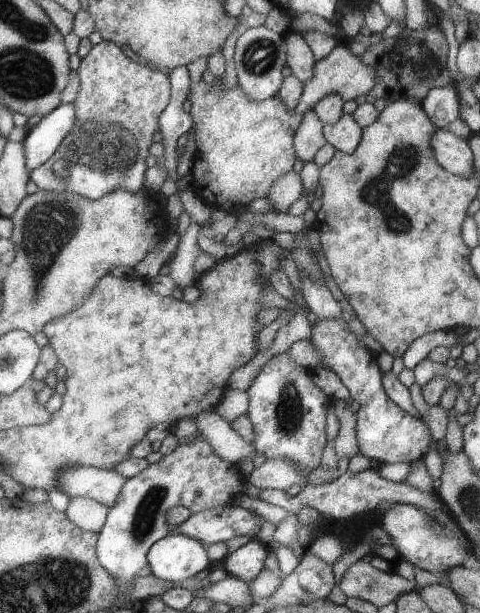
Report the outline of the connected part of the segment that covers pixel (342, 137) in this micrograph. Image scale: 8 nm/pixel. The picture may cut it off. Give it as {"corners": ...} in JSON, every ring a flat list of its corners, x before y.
{"corners":[[346,114,337,124,325,124,324,134,327,135,328,144,336,151,351,154,356,152,363,140,364,127,352,115]]}

